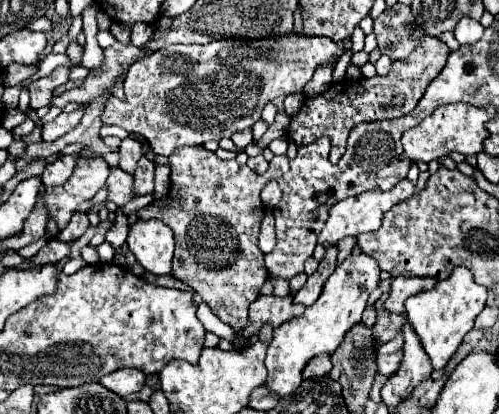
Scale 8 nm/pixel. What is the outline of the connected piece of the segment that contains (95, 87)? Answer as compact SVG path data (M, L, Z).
M120 42L112 44L110 48L104 50L104 62L94 68L86 80L82 82L82 86L66 90L64 94L60 94L58 98L52 100L52 106L60 106L64 108L70 102L78 102L78 104L88 104L92 98L102 96L106 90L110 90L116 98L124 98L124 76L126 70L140 58L144 58L146 52L142 48L136 46L124 46Z

